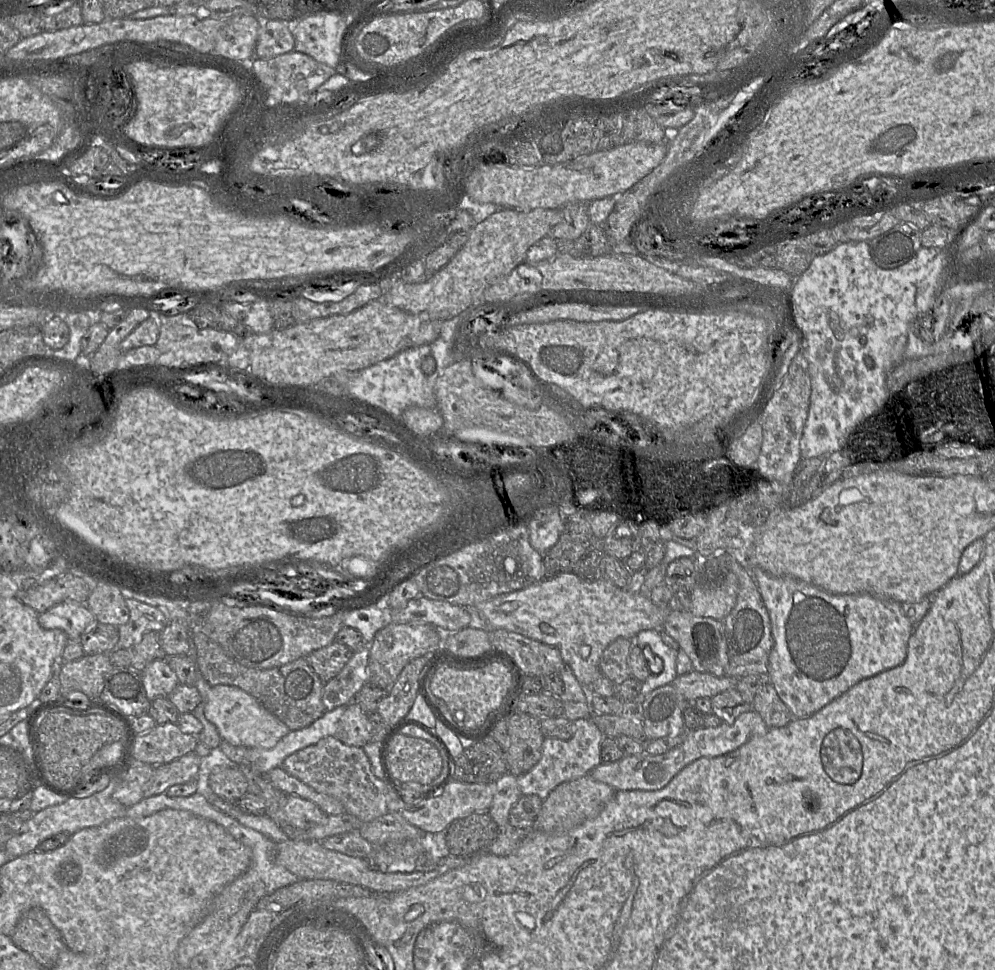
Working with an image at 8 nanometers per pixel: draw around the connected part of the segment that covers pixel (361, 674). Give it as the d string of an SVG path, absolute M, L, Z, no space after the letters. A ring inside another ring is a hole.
M369 645L353 651L343 669L324 684L322 702L327 711L348 705L368 682Z

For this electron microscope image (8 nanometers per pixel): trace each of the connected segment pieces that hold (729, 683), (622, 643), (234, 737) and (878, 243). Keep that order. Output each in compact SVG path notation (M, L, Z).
M692 670L688 673L678 675L671 684L686 700L695 701L700 697L712 698L718 693L734 688L737 685L737 680L725 675L717 676Z
M618 638L604 650L599 670L613 683L619 683L630 677L629 654L633 639Z
M211 686L204 715L215 725L222 741L247 748L273 748L291 730L270 713L255 697L237 686Z
M900 223L869 240L875 262L884 268L894 268L912 258L922 247L922 230L908 223Z

